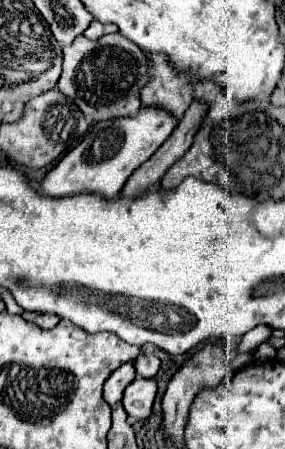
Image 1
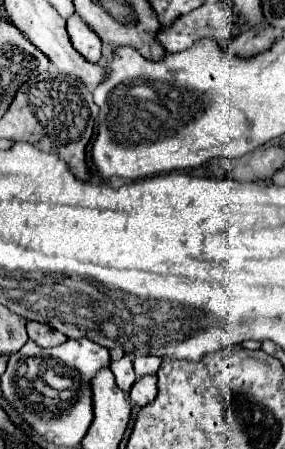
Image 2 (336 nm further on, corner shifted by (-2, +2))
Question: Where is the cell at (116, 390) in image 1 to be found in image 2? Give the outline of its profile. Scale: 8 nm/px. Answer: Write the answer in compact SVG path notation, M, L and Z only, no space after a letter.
M123 356L121 360L111 362L111 372L115 374L117 386L119 386L125 394L129 394L133 382L137 380L135 370L133 370L133 362L131 362L131 356Z

